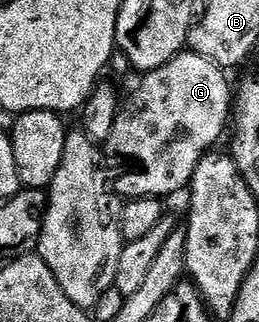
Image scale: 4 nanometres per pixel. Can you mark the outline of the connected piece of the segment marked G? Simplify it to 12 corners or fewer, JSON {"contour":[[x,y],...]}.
{"contour":[[188,49],[123,100],[103,158],[125,200],[191,184],[230,123]]}

